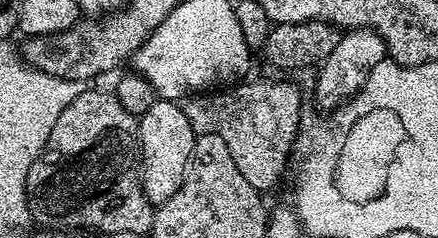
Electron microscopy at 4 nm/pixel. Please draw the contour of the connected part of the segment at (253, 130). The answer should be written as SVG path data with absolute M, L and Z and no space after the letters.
M286 80L248 83L239 83L229 90L191 95L182 104L182 109L197 135L216 134L228 142L228 154L232 154L232 162L236 162L240 174L244 174L247 182L252 182L257 192L266 194L269 188L277 186L286 168L286 158L292 154L298 114L302 110L302 92Z

